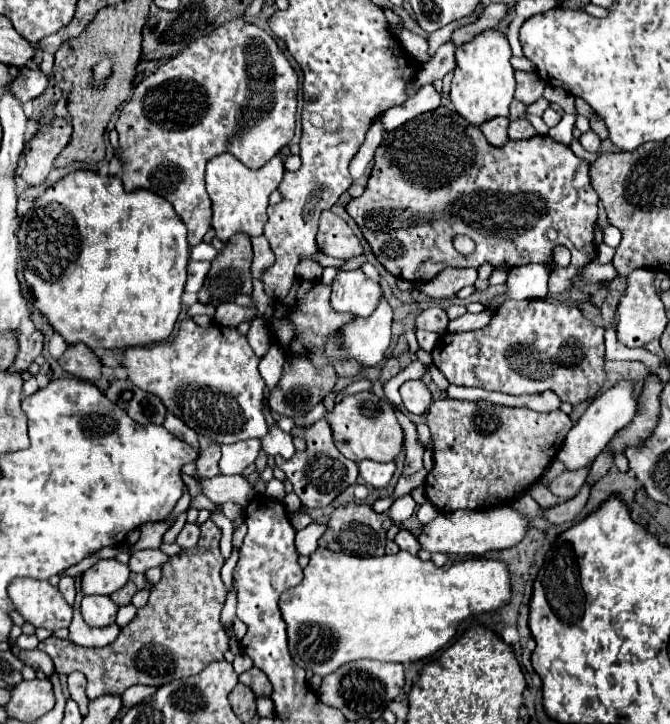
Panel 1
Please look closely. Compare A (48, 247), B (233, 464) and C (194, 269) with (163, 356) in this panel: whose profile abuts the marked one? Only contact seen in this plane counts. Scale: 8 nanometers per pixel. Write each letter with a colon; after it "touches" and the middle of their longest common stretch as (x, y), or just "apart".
A: touches (145, 345)
B: touches (242, 440)
C: apart

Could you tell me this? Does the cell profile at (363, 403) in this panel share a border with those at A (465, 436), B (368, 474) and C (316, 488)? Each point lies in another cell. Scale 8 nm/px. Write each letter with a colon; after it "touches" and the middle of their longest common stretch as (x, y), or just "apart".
A: apart
B: touches (376, 461)
C: touches (336, 446)

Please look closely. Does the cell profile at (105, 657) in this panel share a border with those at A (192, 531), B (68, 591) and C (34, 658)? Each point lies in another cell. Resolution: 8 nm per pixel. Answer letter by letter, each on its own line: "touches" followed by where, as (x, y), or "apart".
A: touches (196, 543)
B: apart
C: touches (48, 656)

